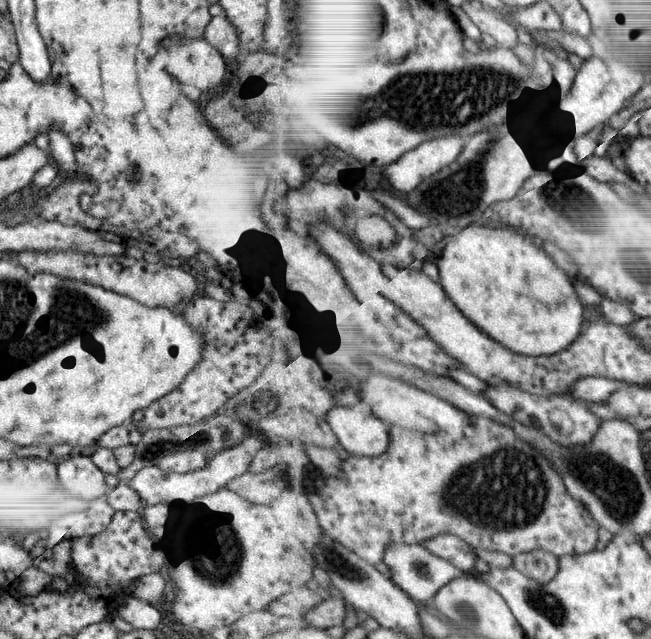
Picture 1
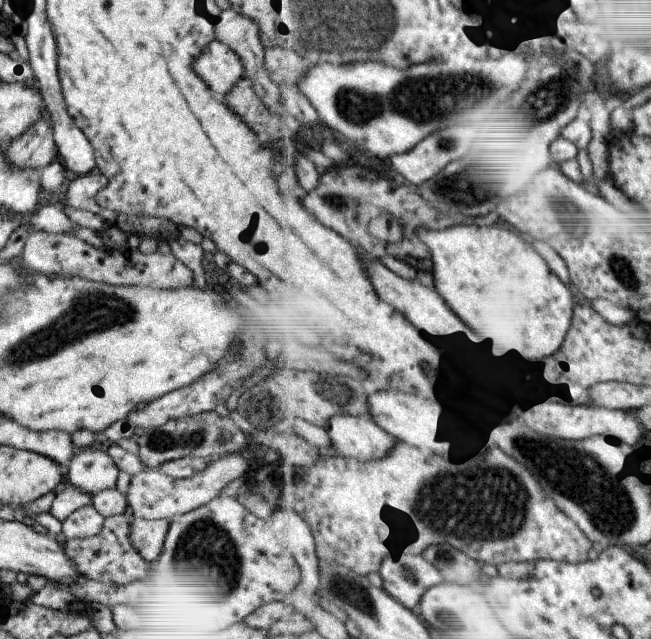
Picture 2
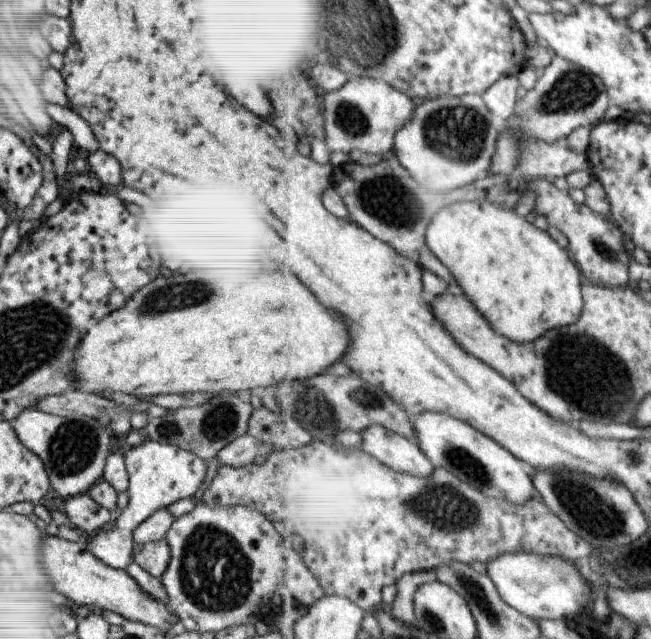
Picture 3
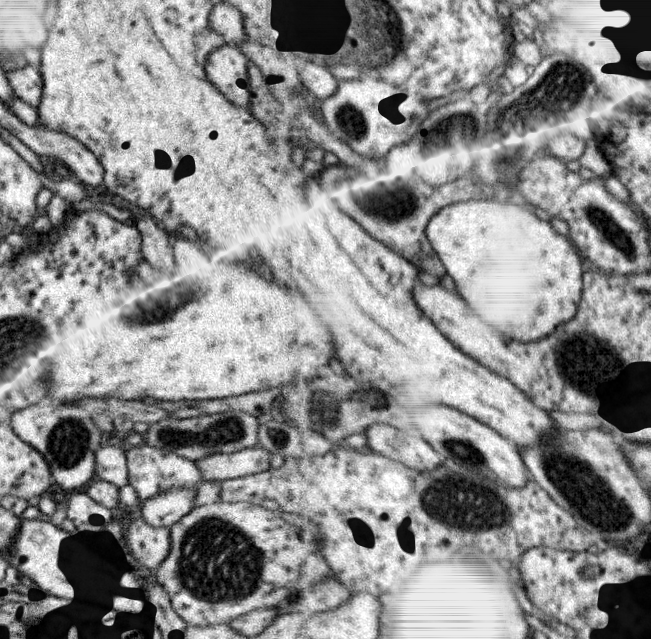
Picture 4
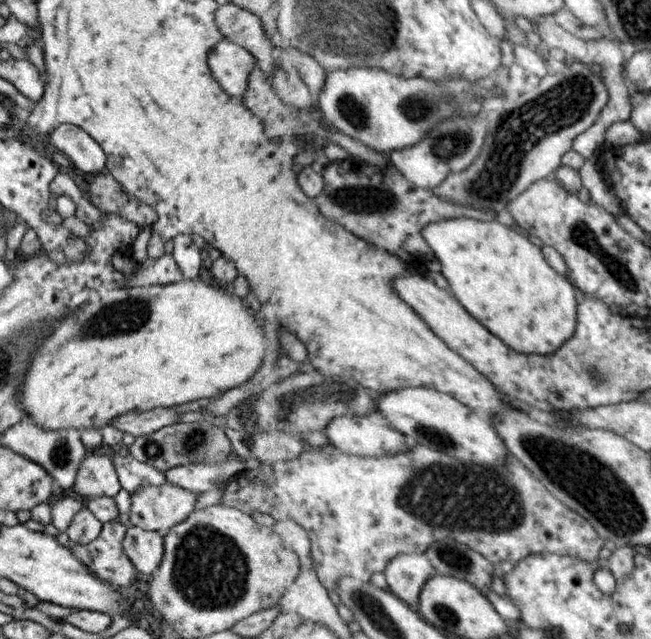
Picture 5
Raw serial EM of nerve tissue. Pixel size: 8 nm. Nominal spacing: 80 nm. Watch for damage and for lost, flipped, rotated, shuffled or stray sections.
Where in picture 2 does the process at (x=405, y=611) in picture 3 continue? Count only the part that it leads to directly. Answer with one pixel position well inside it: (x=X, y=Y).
(x=407, y=578)

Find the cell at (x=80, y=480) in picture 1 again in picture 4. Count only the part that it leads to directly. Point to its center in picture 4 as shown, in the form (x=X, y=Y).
(x=110, y=467)

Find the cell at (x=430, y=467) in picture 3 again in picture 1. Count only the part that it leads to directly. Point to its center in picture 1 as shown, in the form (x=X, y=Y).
(x=361, y=432)

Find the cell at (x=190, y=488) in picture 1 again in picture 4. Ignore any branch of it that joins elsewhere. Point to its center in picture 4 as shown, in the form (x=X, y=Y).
(x=165, y=508)

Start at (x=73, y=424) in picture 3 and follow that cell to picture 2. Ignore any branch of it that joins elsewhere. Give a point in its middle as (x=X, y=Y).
(x=57, y=445)

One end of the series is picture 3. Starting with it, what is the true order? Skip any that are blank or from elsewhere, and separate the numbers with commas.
3, 4, 5, 2, 1

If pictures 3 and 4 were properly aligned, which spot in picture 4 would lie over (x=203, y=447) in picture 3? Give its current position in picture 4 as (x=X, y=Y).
(x=214, y=450)

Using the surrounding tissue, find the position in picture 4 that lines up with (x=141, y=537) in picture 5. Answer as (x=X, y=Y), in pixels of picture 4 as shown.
(x=145, y=527)

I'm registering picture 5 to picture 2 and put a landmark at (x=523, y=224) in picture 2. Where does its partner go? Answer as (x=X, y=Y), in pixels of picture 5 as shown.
(x=526, y=230)

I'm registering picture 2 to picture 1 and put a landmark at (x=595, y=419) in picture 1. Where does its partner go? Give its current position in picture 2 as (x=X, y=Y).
(x=587, y=425)

